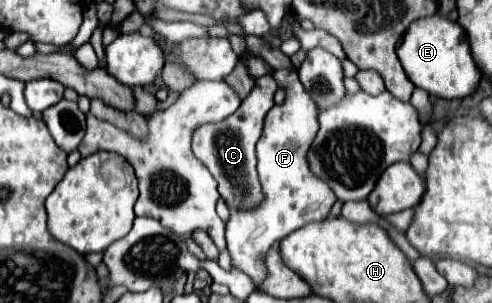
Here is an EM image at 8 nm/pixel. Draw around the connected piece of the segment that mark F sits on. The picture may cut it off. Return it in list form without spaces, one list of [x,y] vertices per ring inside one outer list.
[[[276,70],[274,78],[278,86],[286,90],[286,100],[268,112],[262,138],[256,146],[258,174],[266,198],[254,210],[234,210],[226,224],[226,244],[232,256],[232,266],[248,274],[256,286],[264,280],[266,274],[262,254],[292,230],[298,230],[308,222],[320,222],[320,218],[328,218],[330,208],[336,202],[332,188],[310,172],[306,158],[308,146],[312,144],[312,138],[318,130],[318,108],[304,92],[304,86],[300,86],[296,72]]]

